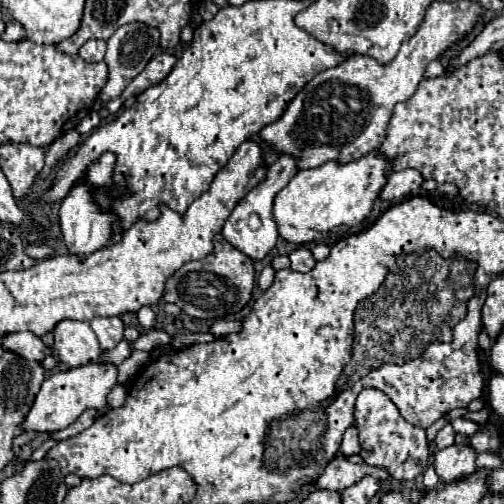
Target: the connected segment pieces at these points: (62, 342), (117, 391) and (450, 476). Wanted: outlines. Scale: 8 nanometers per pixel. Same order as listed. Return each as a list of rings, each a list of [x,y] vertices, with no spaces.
[[[62,320],[54,328],[54,350],[68,368],[84,366],[100,356],[100,346],[88,322]]]
[[[116,384],[112,388],[112,392],[108,394],[108,406],[110,408],[118,408],[118,406],[124,404],[124,400],[126,400],[126,388],[122,384]]]
[[[452,444],[442,448],[434,456],[434,470],[444,484],[462,480],[476,472],[476,452],[468,444]]]

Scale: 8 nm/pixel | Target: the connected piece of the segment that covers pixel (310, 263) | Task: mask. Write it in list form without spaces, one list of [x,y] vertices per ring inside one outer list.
[[[298,248],[298,250],[294,250],[292,254],[290,254],[290,268],[294,268],[296,272],[310,272],[312,268],[314,268],[314,264],[316,264],[316,260],[314,260],[314,256],[312,256],[312,252],[308,250],[308,248]]]

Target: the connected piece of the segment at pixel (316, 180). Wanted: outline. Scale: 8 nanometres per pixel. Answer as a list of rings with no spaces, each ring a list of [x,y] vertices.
[[[378,150],[344,166],[326,162],[320,168],[298,172],[274,198],[274,222],[280,238],[294,246],[306,246],[348,232],[370,214],[374,200],[386,184],[386,174],[388,160]]]

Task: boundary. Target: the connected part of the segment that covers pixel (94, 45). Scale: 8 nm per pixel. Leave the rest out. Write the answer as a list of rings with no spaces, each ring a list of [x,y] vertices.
[[[88,40],[82,44],[78,54],[86,62],[100,62],[100,60],[104,60],[104,54],[106,54],[106,42],[104,40]]]

